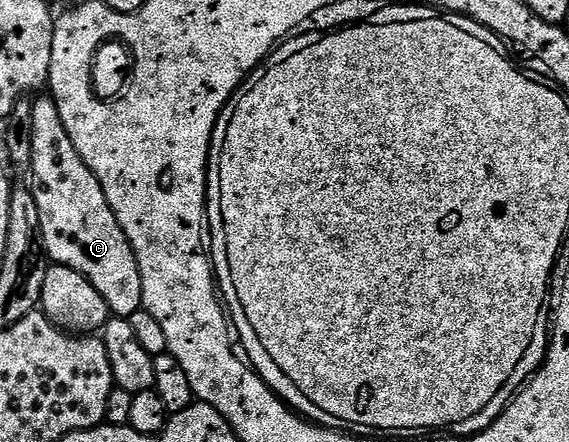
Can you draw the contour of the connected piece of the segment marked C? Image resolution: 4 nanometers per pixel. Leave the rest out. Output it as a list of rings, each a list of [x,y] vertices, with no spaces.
[[[40,96],[33,100],[33,159],[30,168],[30,175],[32,175],[30,188],[38,203],[40,230],[44,233],[44,251],[47,260],[81,273],[96,288],[98,295],[106,299],[109,310],[115,316],[130,319],[144,304],[142,275],[138,271],[134,251],[114,211],[110,211],[110,203],[106,203],[106,195],[98,179],[78,155],[74,143],[70,143],[70,135],[66,135],[66,127],[62,127],[62,115],[58,115],[55,101],[51,96]]]

